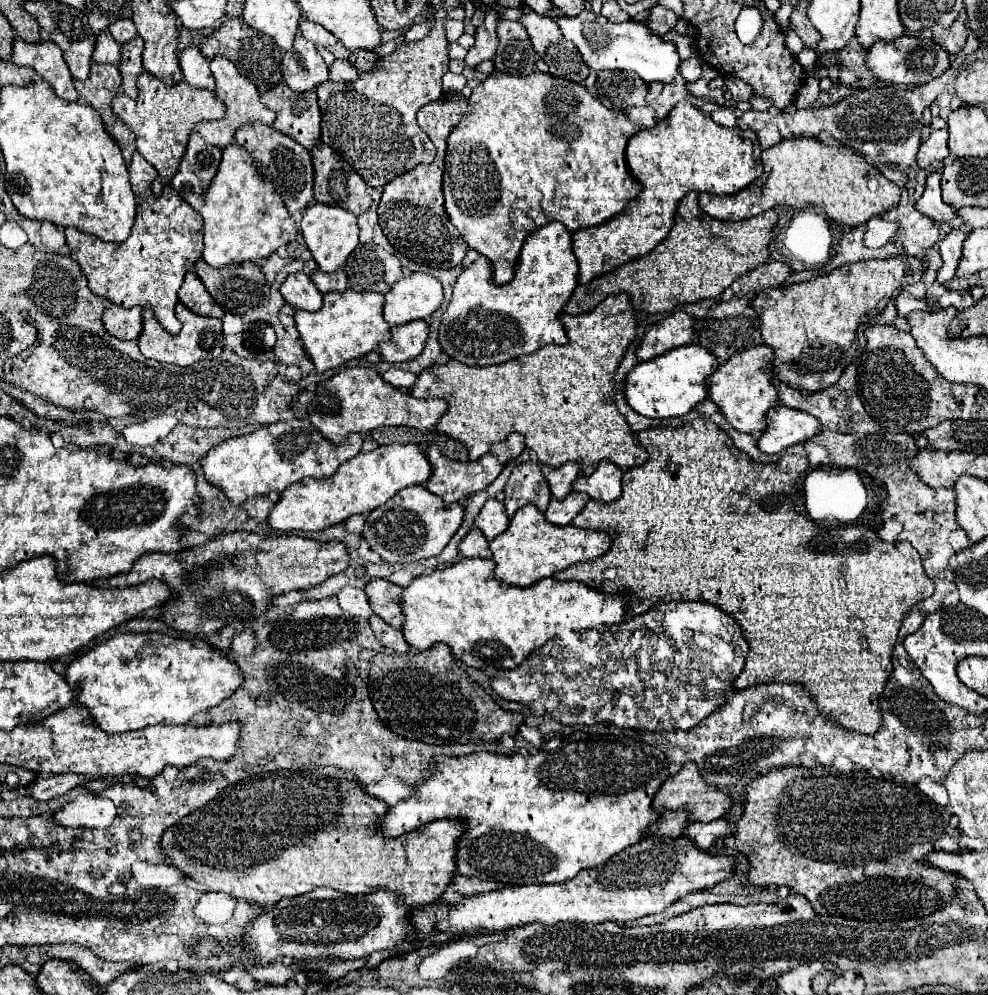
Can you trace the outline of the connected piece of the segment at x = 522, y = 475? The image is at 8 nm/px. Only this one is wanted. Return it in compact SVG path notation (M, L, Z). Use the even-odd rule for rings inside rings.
M532 460L518 464L504 488L504 496L508 516L514 516L516 510L520 510L526 504L536 504L542 512L546 512L552 494L542 474L542 464Z

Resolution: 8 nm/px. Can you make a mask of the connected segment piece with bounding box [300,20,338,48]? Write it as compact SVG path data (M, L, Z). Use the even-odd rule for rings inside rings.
M304 20L304 22L300 24L300 34L302 34L306 40L314 42L318 48L328 48L328 46L334 46L334 44L338 42L338 38L332 36L326 28L322 28L320 24L308 22L308 20Z

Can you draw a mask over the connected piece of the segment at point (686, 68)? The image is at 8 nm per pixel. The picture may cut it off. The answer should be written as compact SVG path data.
M684 60L680 66L680 74L688 80L688 82L696 82L702 78L702 66L698 60Z

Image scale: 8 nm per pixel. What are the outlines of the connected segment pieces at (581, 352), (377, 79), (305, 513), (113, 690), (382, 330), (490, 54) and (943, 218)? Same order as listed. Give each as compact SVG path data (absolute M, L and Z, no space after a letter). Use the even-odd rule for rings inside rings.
M616 294L616 296L608 296L604 302L600 302L596 308L592 308L590 312L584 312L580 316L568 316L562 320L564 322L564 328L566 328L566 334L568 334L568 344L566 346L544 346L540 348L536 354L524 354L524 356L518 356L514 360L508 360L504 364L494 364L494 366L484 366L484 368L478 368L478 366L464 366L460 364L458 360L448 360L446 364L434 364L430 366L428 370L420 372L416 384L410 388L410 394L414 394L416 398L446 398L450 408L446 410L446 414L438 420L436 424L436 430L442 432L442 434L448 434L456 440L460 440L462 444L466 444L468 452L470 452L470 460L486 454L490 450L490 446L494 442L502 442L508 438L510 432L520 432L526 436L526 446L536 454L536 458L542 462L542 464L548 464L552 468L558 468L562 466L564 462L578 462L582 466L582 474L592 474L596 470L596 466L602 462L602 460L610 460L614 464L618 464L620 468L634 468L634 466L640 466L648 460L648 454L644 450L644 446L634 438L634 432L630 430L630 424L626 422L626 416L622 416L614 404L614 396L616 396L616 382L614 382L614 374L624 358L624 352L626 348L632 344L634 336L636 336L636 330L638 330L638 320L636 320L636 312L634 312L634 306L632 306L632 300L628 294Z
M436 22L426 38L418 42L406 42L386 58L376 62L376 68L368 74L360 74L354 82L324 82L318 86L318 104L322 112L322 142L336 150L372 188L382 188L396 176L414 170L418 164L432 162L436 148L432 140L416 124L416 112L442 96L442 76L448 72L448 40L444 24Z
M392 444L392 446L378 446L368 454L358 454L352 460L344 462L334 476L320 478L320 480L300 480L288 486L282 494L278 504L270 512L270 526L274 530L308 530L320 532L328 526L344 522L352 514L372 512L374 508L382 506L388 498L392 498L398 490L424 484L432 476L432 466L428 456L420 444Z
M160 632L112 636L94 646L88 654L72 660L66 668L66 678L80 686L78 702L82 702L90 710L92 718L96 718L96 724L110 734L140 730L152 724L188 724L194 714L222 704L244 682L240 666L234 660L228 660L208 640L186 640Z
M328 292L324 294L324 304L318 312L296 310L294 322L300 332L304 350L308 352L314 368L326 372L346 364L348 360L370 354L380 342L392 338L390 326L384 320L384 296L376 292Z
M483 5L482 9L485 13L484 24L478 26L476 44L468 50L468 56L464 60L470 68L476 68L484 60L492 60L498 48L498 34L494 30L498 21L497 12L487 5Z
M934 172L934 174L930 174L926 178L926 190L924 190L922 198L916 202L916 210L920 214L932 218L934 222L942 222L942 224L948 224L950 220L958 218L956 210L942 200L942 194L940 194L940 174L938 172Z

